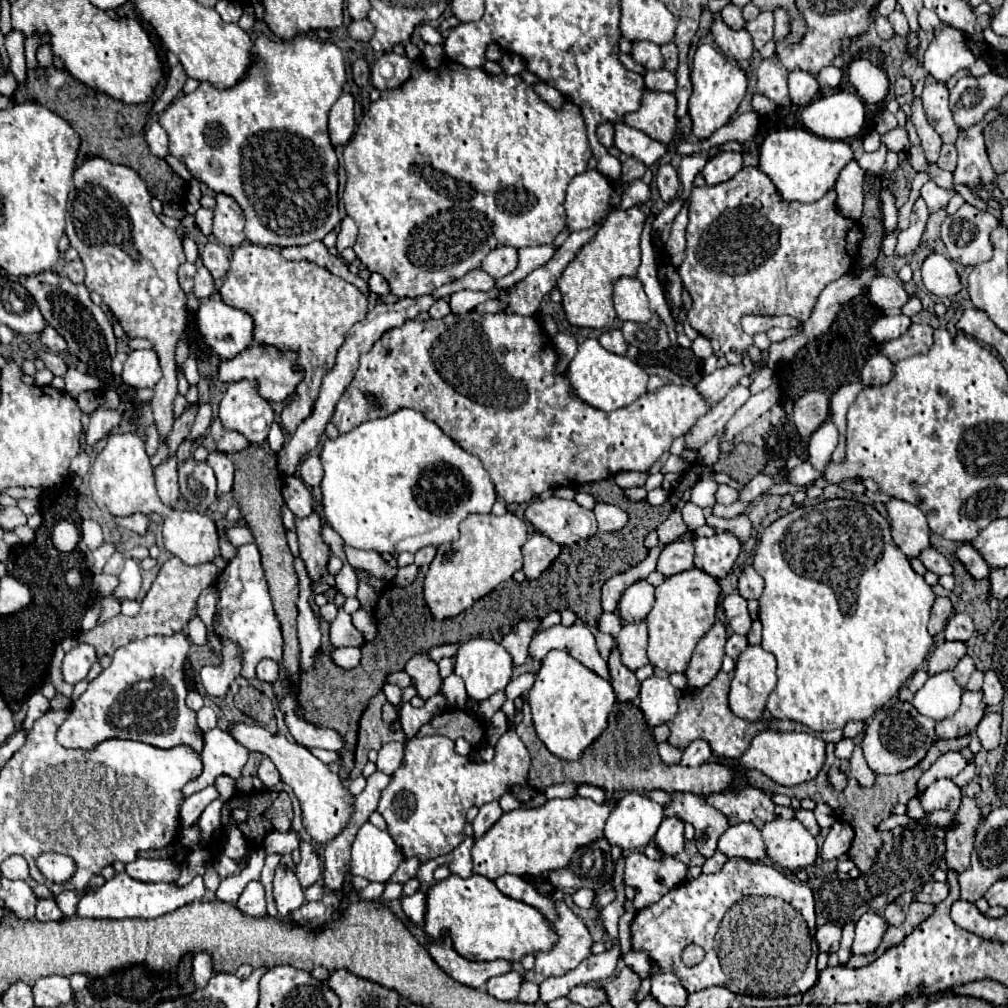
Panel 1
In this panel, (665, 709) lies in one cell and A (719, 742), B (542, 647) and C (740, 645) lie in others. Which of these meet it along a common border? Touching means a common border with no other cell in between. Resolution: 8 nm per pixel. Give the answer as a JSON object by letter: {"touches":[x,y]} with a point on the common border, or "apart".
{"A":{"touches":[677,710]},"B":"apart","C":"apart"}

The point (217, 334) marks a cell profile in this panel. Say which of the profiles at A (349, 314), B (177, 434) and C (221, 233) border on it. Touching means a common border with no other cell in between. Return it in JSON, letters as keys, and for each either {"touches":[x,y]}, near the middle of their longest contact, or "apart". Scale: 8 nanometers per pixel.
{"A":{"touches":[243,311]},"B":"apart","C":"apart"}

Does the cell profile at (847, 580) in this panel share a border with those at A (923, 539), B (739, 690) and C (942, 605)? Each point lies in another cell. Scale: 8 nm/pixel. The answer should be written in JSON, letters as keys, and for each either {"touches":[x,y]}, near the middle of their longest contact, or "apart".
{"A":{"touches":[894,541]},"B":{"touches":[776,672]},"C":{"touches":[929,618]}}

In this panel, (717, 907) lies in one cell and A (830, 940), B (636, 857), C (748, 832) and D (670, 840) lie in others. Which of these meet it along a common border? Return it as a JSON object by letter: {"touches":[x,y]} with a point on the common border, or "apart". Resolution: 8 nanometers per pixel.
{"A":{"touches":[816,939]},"B":{"touches":[662,897]},"C":{"touches":[745,859]},"D":"apart"}

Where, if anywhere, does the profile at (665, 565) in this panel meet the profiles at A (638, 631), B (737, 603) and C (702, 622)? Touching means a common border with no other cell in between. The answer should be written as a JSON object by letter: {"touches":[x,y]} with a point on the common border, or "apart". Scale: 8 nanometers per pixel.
{"A":"apart","B":"apart","C":{"touches":[680,571]}}

